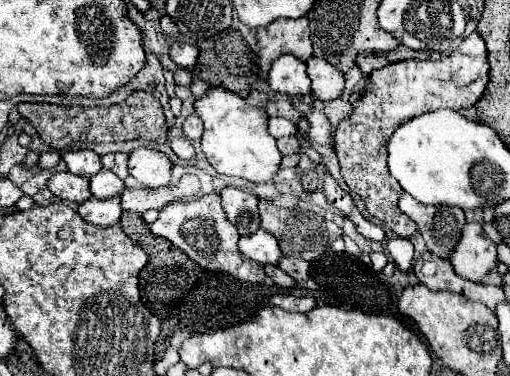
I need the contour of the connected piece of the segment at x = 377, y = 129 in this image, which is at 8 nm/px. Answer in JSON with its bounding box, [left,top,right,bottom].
[335,32,489,238]

